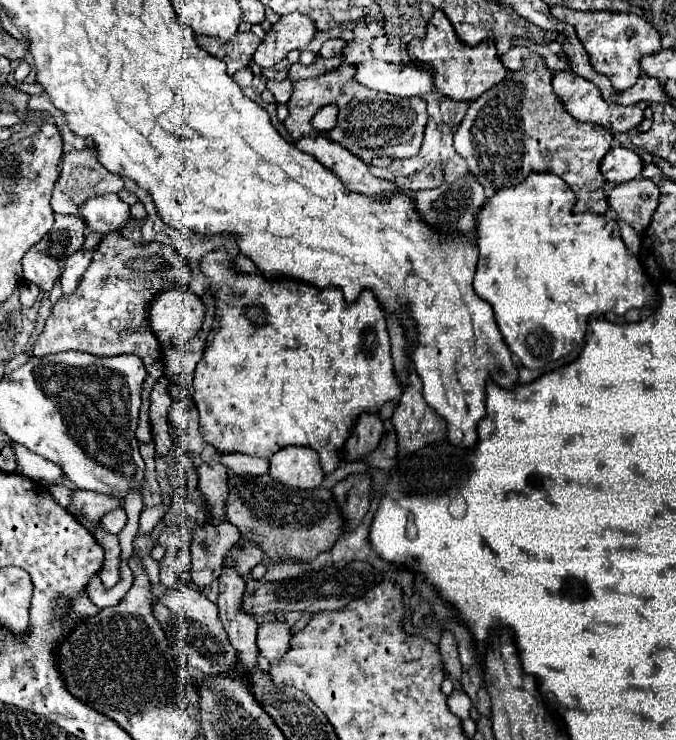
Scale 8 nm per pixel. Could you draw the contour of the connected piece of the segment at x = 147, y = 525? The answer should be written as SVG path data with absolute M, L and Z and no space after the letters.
M161 503L154 507L145 507L140 514L138 535L150 533L157 523L161 521L162 517L170 506L170 503Z

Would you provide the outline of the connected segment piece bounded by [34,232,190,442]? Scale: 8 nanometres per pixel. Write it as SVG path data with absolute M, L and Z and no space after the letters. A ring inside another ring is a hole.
M118 232L106 234L104 240L100 242L100 248L96 248L88 270L80 278L76 292L66 298L60 298L54 304L54 310L46 320L46 328L38 336L38 342L34 344L36 356L56 354L64 350L80 350L96 356L118 356L120 352L134 352L144 362L148 372L142 388L142 408L140 408L140 420L136 430L138 442L152 440L152 424L150 424L150 410L148 410L150 392L152 386L158 382L158 378L164 374L160 344L156 342L154 332L146 322L146 306L154 294L172 288L180 278L190 280L190 268L176 254L174 248L168 248L166 244L160 242L136 246L134 242L122 238ZM140 256L144 258L160 256L164 264L170 268L160 268L154 272L142 272L130 268L128 262Z

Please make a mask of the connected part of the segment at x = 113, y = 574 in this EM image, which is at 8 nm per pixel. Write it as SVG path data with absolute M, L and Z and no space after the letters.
M110 556L104 560L104 568L102 568L102 584L104 588L114 588L118 582L118 558Z

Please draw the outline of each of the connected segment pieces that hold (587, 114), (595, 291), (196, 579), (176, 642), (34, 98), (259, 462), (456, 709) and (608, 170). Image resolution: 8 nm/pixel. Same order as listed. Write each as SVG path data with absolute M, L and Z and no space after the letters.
M560 70L560 72L554 72L552 76L552 86L554 86L554 92L560 96L560 100L564 102L566 110L580 122L592 122L592 124L600 124L608 130L616 130L616 132L624 132L624 130L630 130L634 128L636 124L640 124L644 118L644 110L648 106L648 102L638 102L638 104L632 104L632 106L620 106L620 104L608 104L600 90L586 78L574 74L572 70Z
M532 172L520 184L498 190L476 212L480 258L474 290L494 308L498 328L510 352L526 368L542 368L580 346L586 336L588 316L594 312L624 314L630 308L658 304L658 292L652 288L640 260L626 250L616 220L592 212L574 213L574 206L576 194L564 180L550 172Z
M218 524L194 530L192 540L192 582L204 590L222 572L222 558L236 544L240 532L236 526Z
M190 586L168 588L162 596L156 596L152 614L164 628L164 634L168 636L172 648L182 648L188 652L190 666L206 674L218 674L234 668L236 650L232 650L232 644L228 642L224 626L216 614L216 604L210 602L200 590L194 590Z
M47 93L41 95L31 95L28 102L28 109L34 111L48 112L54 120L56 120L56 126L62 130L64 128L64 112L55 108L49 100Z
M218 452L218 460L228 466L234 474L266 474L268 472L268 460L252 458L238 452Z
M454 690L450 696L448 696L448 708L452 714L456 714L460 720L466 720L468 714L470 714L470 698L464 694L464 692L458 692Z
M624 146L612 148L604 156L604 162L600 164L604 178L608 178L608 182L614 182L614 184L622 184L622 182L638 178L642 168L644 168L642 158L634 150Z

